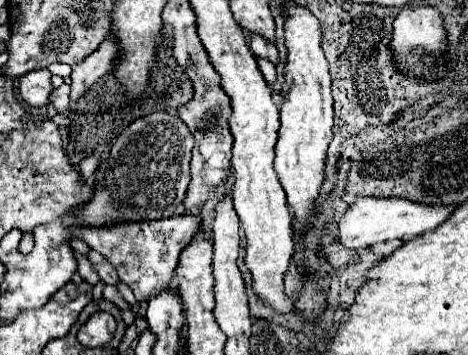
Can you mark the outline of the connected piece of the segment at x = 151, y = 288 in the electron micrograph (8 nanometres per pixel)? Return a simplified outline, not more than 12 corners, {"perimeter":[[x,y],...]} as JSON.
{"perimeter":[[201,217],[73,227],[137,301],[169,283]]}

